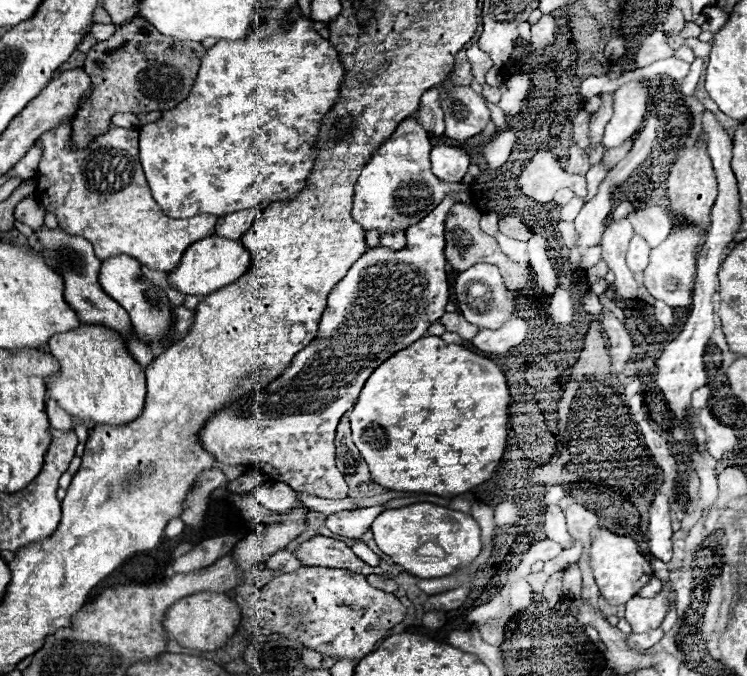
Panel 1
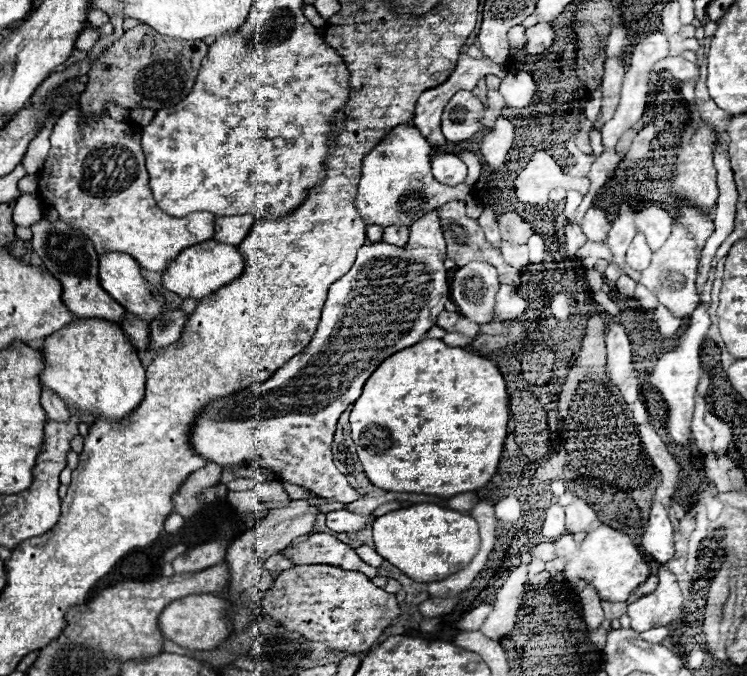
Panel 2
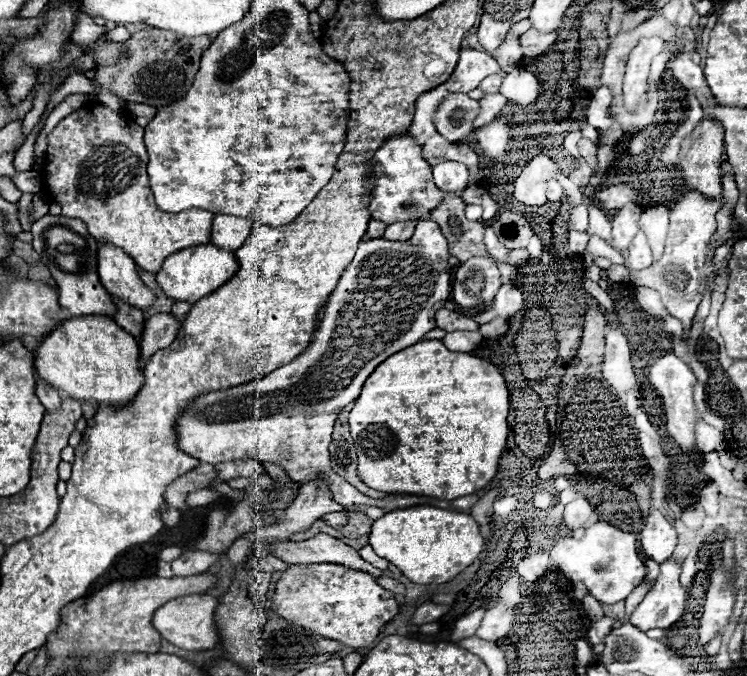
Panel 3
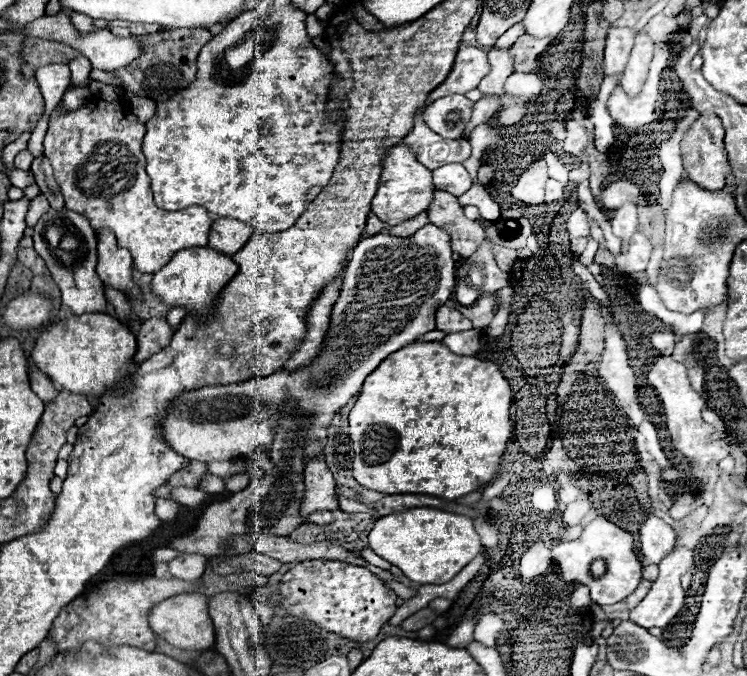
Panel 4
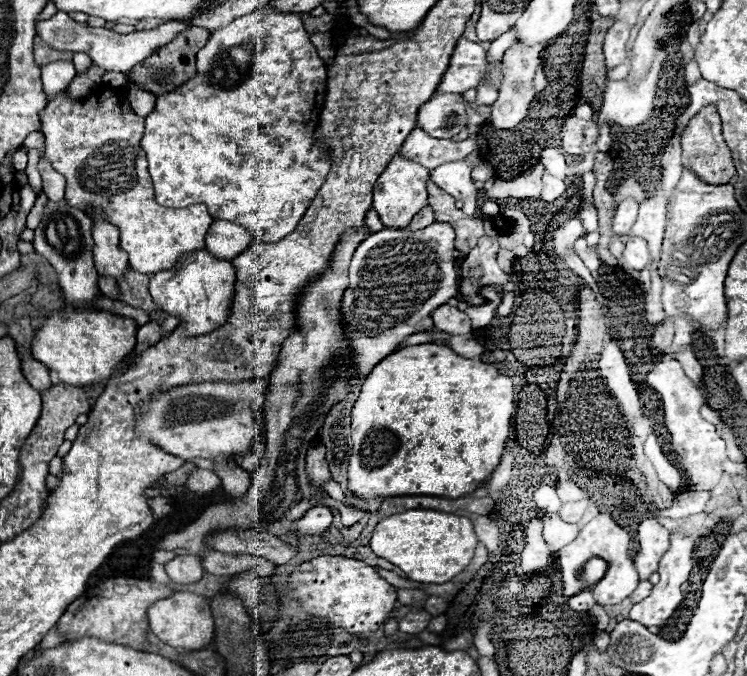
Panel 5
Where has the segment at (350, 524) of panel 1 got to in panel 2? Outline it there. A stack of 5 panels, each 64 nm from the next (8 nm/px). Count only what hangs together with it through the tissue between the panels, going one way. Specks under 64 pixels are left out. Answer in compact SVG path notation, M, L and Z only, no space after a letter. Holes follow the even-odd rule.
M334 510L334 512L326 514L326 526L334 532L356 532L356 530L364 528L370 520L372 520L370 514L360 516L360 514L352 514L348 510Z

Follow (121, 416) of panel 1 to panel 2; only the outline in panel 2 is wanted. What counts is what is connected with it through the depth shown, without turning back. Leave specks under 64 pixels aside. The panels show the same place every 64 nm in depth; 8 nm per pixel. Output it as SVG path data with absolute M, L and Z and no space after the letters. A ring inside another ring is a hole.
M76 318L70 326L46 338L42 356L46 366L40 374L42 384L54 390L68 406L120 420L132 414L144 398L144 366L124 330L114 322Z

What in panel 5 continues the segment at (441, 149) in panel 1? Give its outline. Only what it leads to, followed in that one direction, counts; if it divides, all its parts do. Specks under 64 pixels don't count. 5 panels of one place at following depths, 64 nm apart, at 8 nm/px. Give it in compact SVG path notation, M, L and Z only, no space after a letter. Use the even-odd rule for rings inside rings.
M454 160L454 162L446 162L438 168L434 168L430 172L430 178L442 190L446 190L450 196L464 202L462 208L464 213L476 216L478 188L474 186L474 180L470 178L470 170L472 170L472 166L468 163L468 160Z

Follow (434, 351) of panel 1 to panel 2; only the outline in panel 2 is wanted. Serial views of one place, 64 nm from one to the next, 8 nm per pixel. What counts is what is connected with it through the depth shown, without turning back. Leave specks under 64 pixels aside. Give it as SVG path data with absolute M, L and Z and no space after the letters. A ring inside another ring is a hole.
M438 338L392 354L366 380L362 396L350 412L352 440L366 478L386 492L432 494L454 498L474 492L496 474L504 440L508 434L508 392L498 368L462 348L450 348Z

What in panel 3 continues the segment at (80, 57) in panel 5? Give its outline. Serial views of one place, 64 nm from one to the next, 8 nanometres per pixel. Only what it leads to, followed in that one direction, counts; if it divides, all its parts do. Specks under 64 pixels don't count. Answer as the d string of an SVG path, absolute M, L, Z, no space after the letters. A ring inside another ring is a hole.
M75 70L65 80L62 86L51 96L51 106L56 107L64 98L75 93L90 93L92 81L87 79L85 73Z

